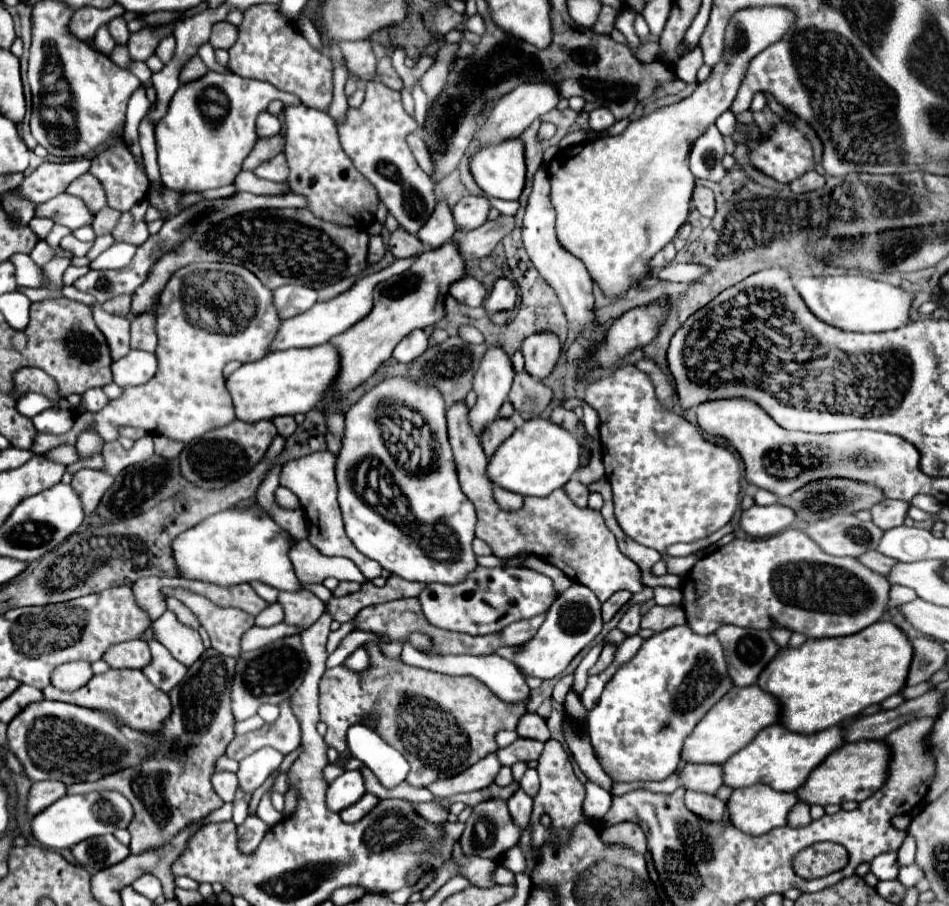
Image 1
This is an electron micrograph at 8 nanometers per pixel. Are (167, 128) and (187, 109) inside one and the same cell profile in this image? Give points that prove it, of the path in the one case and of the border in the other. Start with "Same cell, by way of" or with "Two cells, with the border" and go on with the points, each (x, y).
Same cell, by way of (171, 135), (177, 127)

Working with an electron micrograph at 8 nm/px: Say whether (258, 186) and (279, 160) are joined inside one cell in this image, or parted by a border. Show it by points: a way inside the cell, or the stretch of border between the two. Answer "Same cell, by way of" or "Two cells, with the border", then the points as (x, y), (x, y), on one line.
Two cells, with the border (254, 171), (254, 173), (263, 180), (278, 183), (286, 182)

